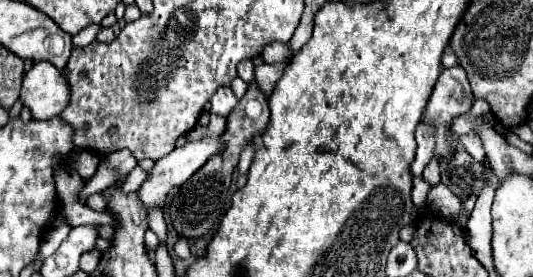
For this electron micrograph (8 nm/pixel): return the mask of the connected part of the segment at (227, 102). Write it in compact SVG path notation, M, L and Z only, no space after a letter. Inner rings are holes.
M221 87L217 89L217 93L211 97L211 113L217 113L217 115L223 115L227 117L231 113L231 109L237 105L237 99L231 91L231 87Z

